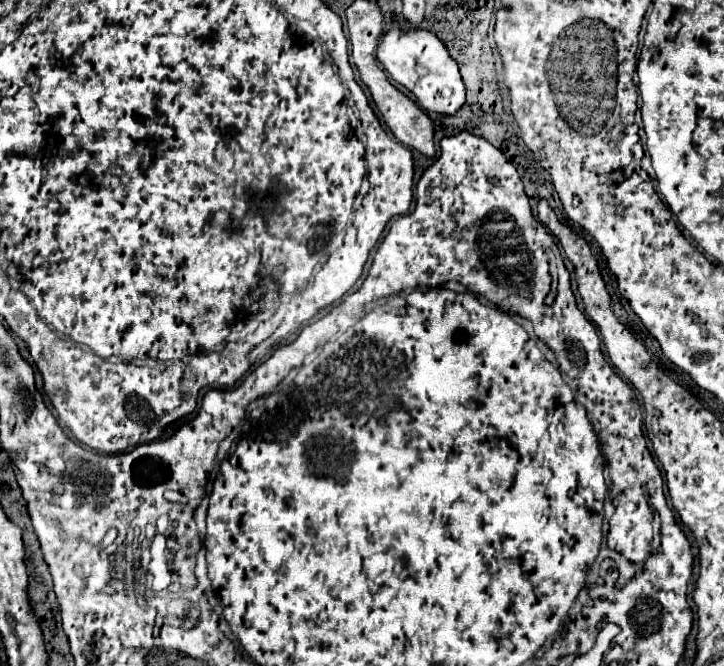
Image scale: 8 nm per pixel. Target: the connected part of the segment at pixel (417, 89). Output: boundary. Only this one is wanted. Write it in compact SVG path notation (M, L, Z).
M391 26L379 44L377 58L389 72L389 76L405 86L427 112L455 114L465 104L465 84L459 74L457 62L449 56L445 44L427 30L399 30Z

